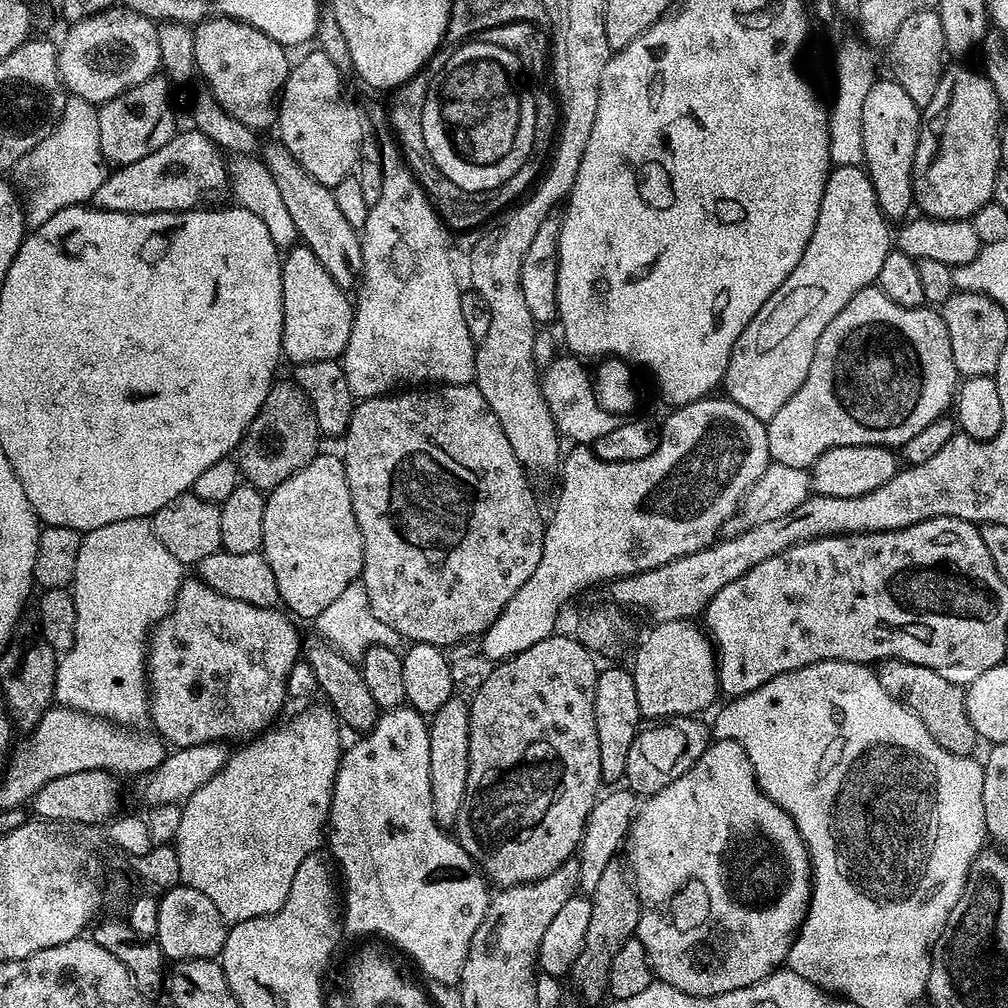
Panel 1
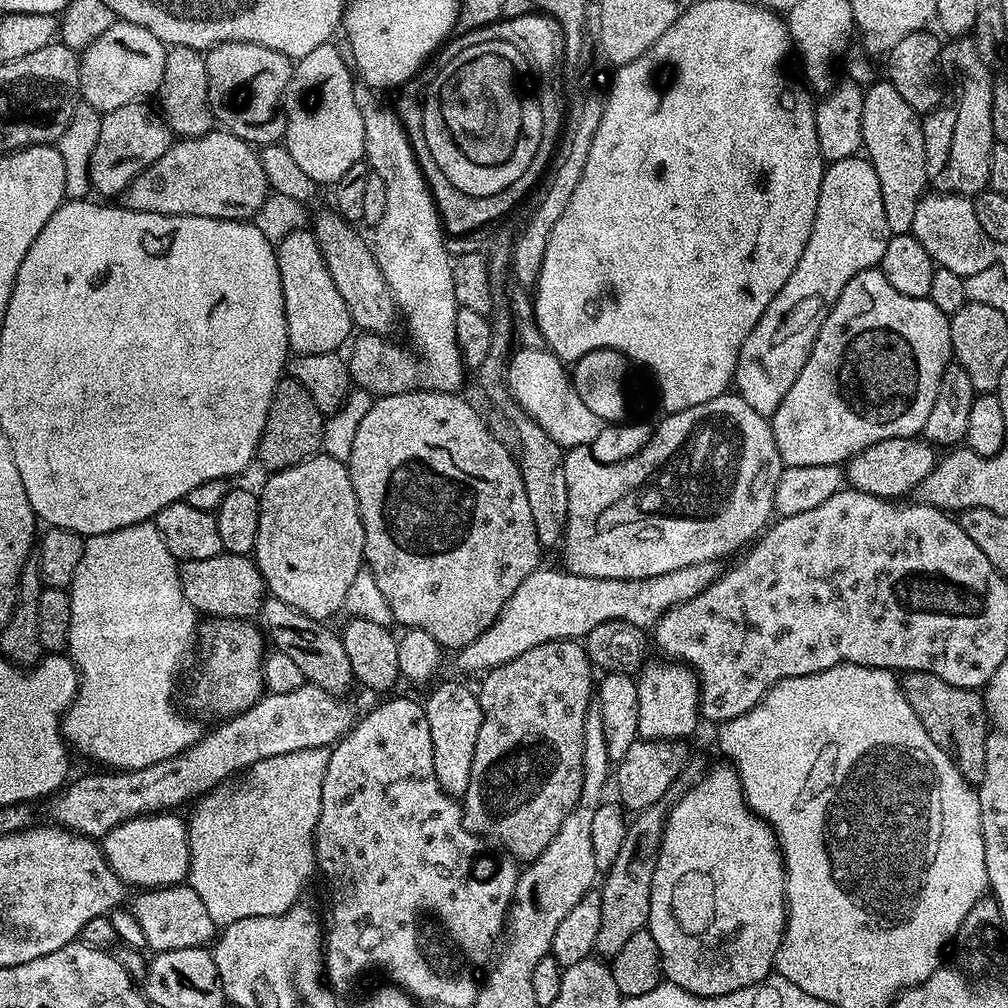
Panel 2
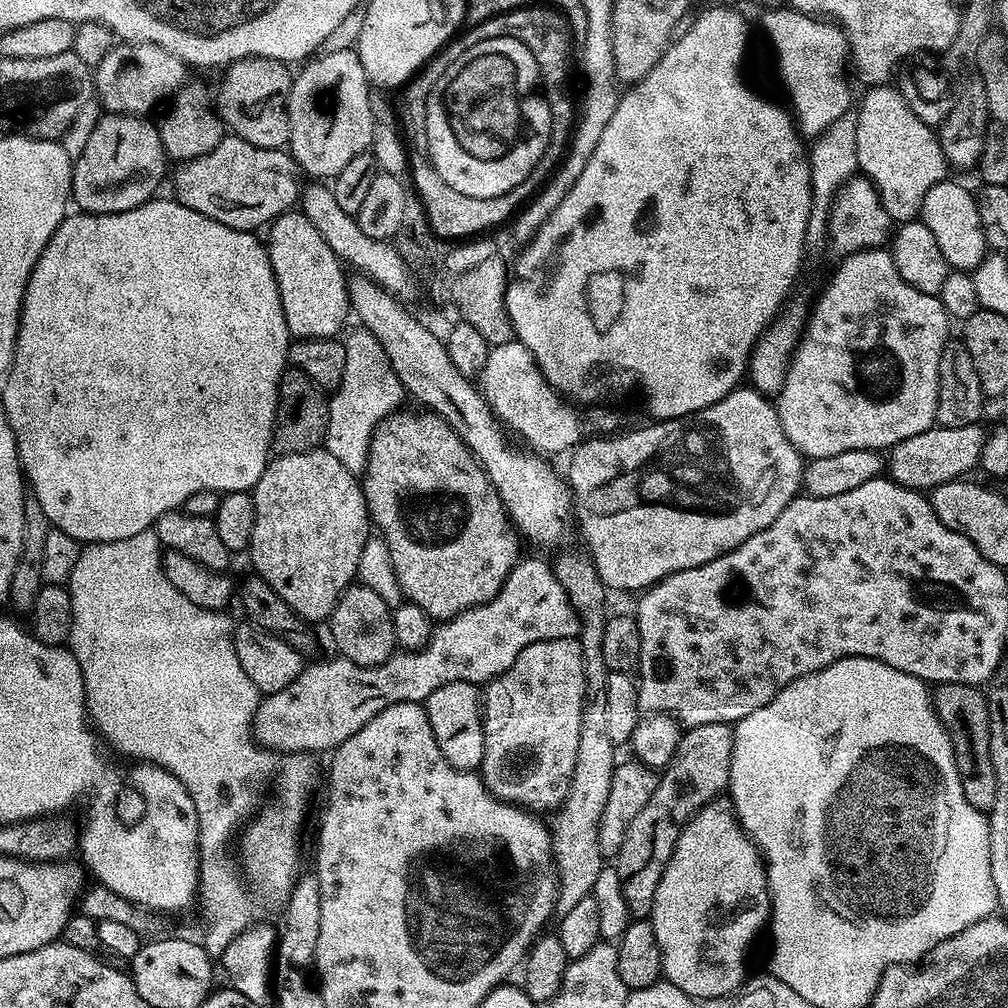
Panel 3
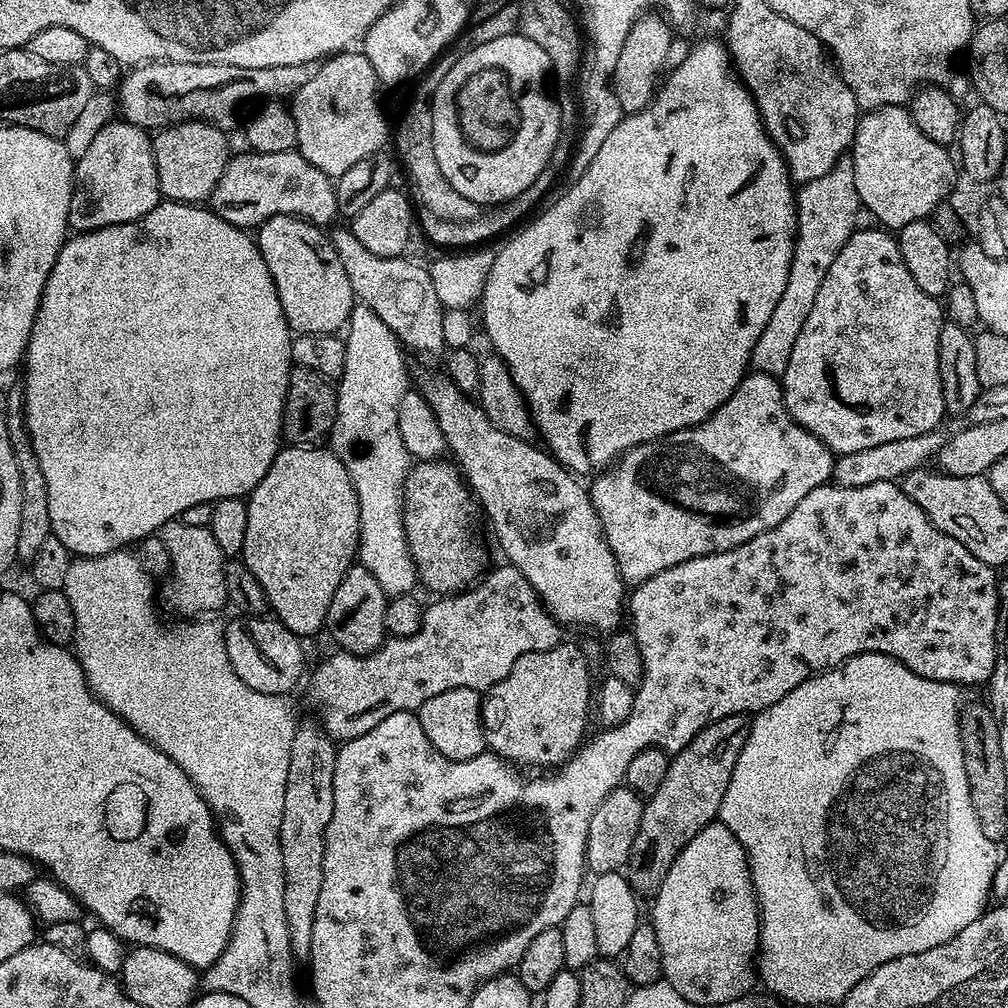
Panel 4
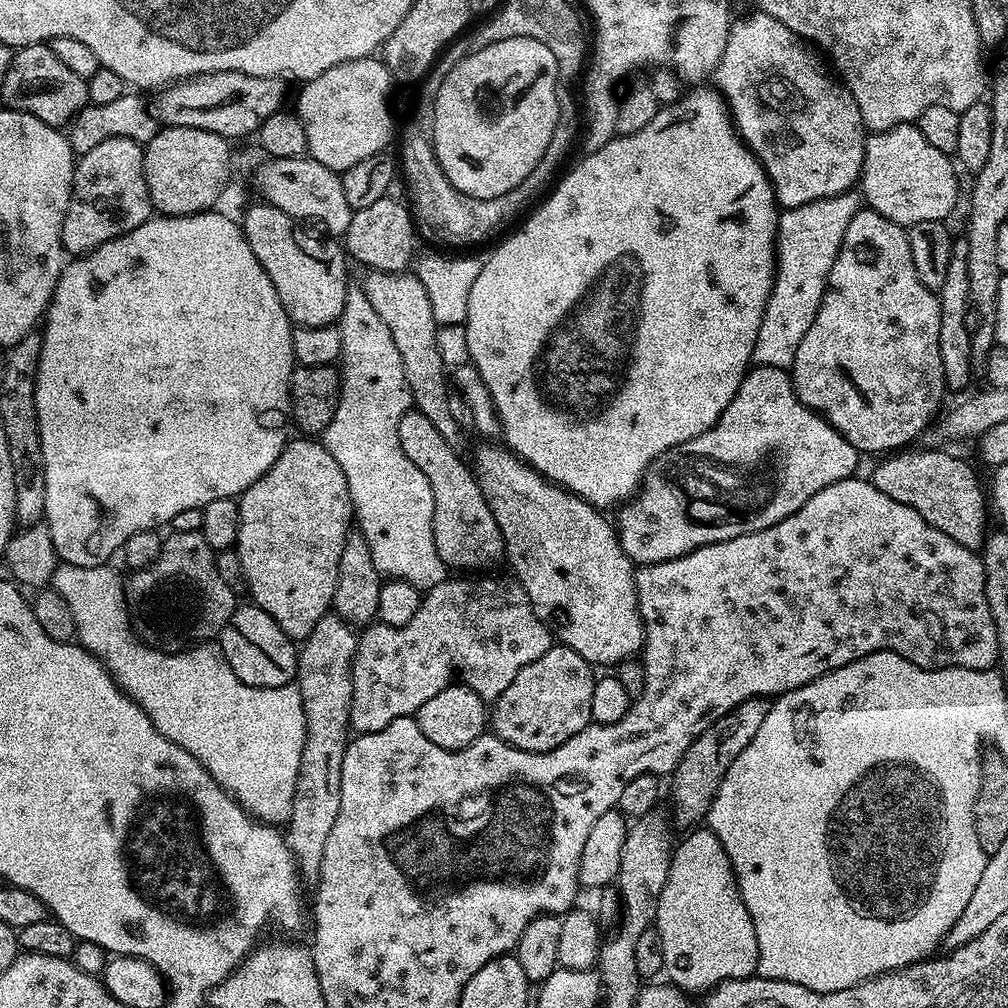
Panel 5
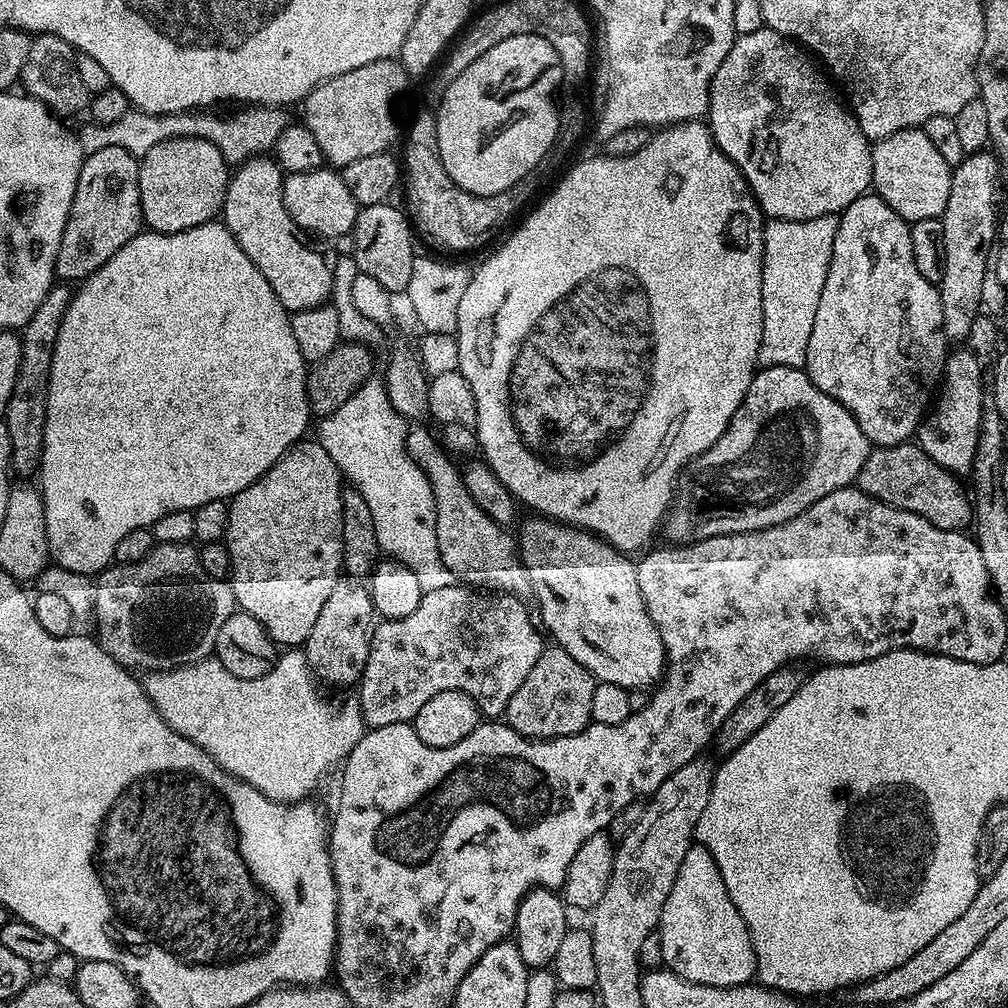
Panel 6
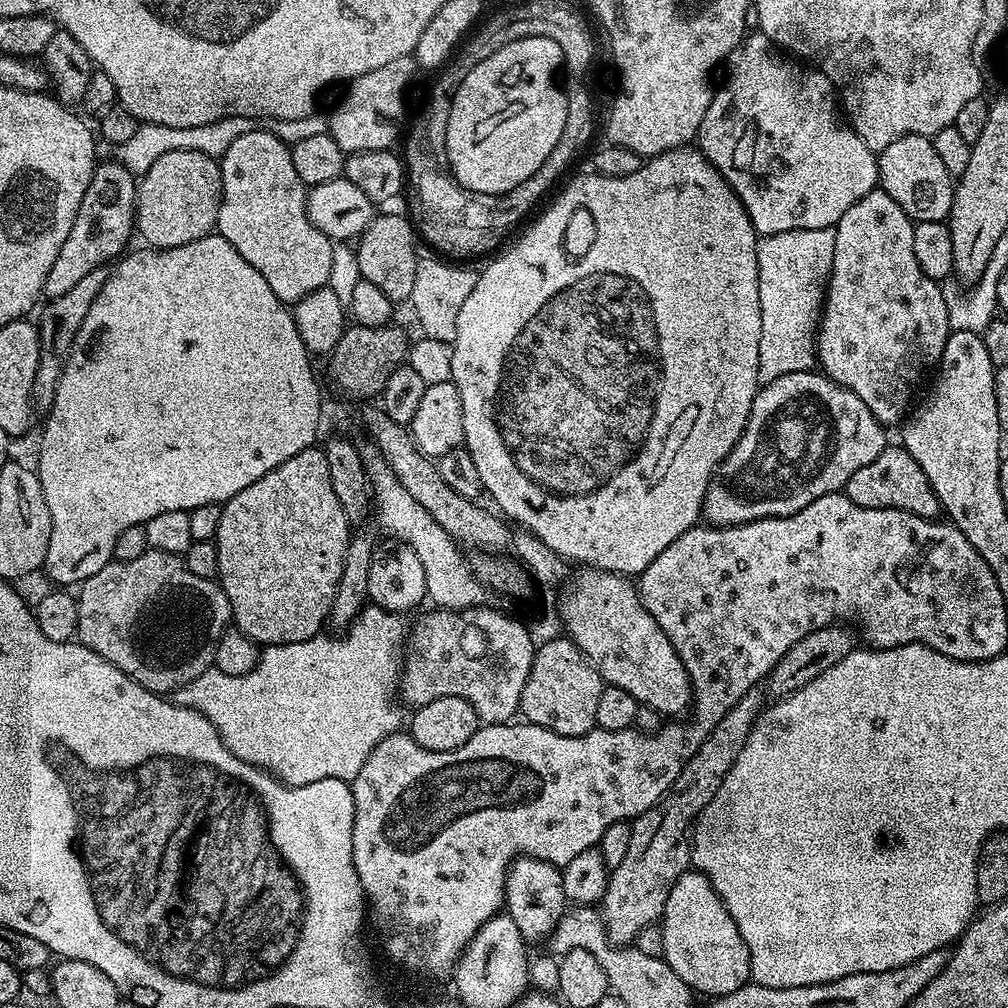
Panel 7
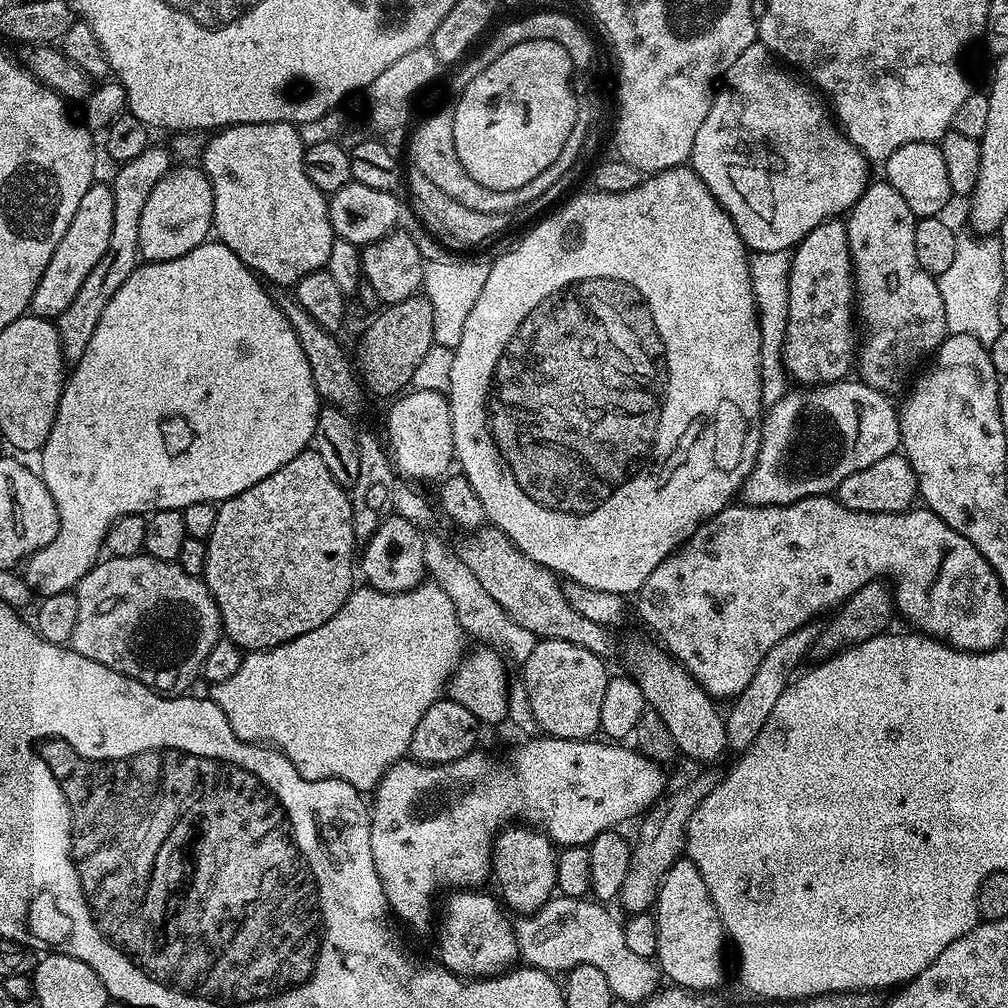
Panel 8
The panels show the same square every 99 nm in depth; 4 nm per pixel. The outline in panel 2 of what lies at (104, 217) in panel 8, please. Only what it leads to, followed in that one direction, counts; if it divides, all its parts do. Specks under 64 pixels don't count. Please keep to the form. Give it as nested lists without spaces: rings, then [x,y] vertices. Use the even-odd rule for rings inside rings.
[[[137,102],[118,106],[118,110],[105,112],[100,117],[98,142],[90,158],[88,182],[93,193],[101,192],[101,197],[119,197],[174,142],[172,131],[164,125],[164,118],[159,111],[147,108],[147,103]]]

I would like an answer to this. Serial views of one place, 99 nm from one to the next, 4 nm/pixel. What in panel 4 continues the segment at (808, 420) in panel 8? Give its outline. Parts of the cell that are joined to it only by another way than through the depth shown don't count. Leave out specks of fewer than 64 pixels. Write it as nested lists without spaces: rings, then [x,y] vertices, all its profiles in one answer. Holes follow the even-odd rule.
[[[753,371],[745,375],[740,385],[734,390],[734,394],[730,394],[730,398],[726,398],[726,402],[722,402],[722,406],[718,406],[718,410],[710,414],[710,418],[706,418],[692,428],[683,428],[672,432],[669,436],[661,436],[658,440],[647,440],[644,444],[634,446],[620,456],[616,463],[605,467],[599,473],[601,476],[590,484],[590,495],[606,542],[618,564],[620,576],[625,585],[635,586],[654,578],[654,574],[662,574],[662,570],[670,570],[670,566],[690,562],[690,558],[709,556],[737,548],[742,546],[742,542],[770,531],[774,526],[778,526],[778,522],[782,522],[782,518],[786,518],[786,514],[790,514],[790,510],[794,510],[794,506],[798,506],[798,502],[802,502],[802,498],[806,498],[806,494],[810,494],[810,490],[832,480],[833,463],[834,453],[814,434],[810,434],[810,430],[798,426],[794,418],[790,418],[784,405],[784,390],[781,381],[775,376],[767,376],[765,372]]]

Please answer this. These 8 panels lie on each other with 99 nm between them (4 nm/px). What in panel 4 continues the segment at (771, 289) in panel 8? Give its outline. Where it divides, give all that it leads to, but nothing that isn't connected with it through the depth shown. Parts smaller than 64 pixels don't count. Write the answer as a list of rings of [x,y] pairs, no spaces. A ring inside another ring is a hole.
[[[841,158],[822,178],[814,178],[796,192],[796,245],[792,251],[790,274],[786,278],[786,290],[766,322],[766,330],[758,338],[752,351],[751,367],[767,376],[783,377],[786,362],[790,362],[790,350],[798,342],[798,333],[806,322],[806,314],[814,306],[818,286],[826,279],[826,274],[838,258],[838,250],[857,231],[856,219],[862,216],[862,205],[858,190],[854,186],[854,166],[851,159]]]

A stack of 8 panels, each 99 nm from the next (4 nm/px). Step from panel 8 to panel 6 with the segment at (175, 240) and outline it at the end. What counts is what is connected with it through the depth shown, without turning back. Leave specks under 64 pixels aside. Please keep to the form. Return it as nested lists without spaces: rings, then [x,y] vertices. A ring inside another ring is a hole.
[[[197,136],[170,138],[146,150],[139,161],[140,219],[151,231],[174,234],[202,226],[221,215],[230,166],[214,142],[206,142]]]

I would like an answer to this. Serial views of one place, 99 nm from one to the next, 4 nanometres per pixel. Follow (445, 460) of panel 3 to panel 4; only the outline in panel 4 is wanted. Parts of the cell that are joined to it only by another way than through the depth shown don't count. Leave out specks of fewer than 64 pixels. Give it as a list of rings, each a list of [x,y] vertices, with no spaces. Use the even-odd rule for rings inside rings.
[[[444,458],[413,463],[409,467],[408,477],[404,479],[402,495],[404,498],[406,542],[410,546],[410,554],[416,563],[419,583],[423,587],[425,584],[430,591],[436,592],[432,594],[463,592],[465,588],[477,583],[485,571],[484,548],[476,541],[476,536],[472,533],[471,528],[472,519],[475,518],[476,512],[478,516],[478,504],[459,467]]]

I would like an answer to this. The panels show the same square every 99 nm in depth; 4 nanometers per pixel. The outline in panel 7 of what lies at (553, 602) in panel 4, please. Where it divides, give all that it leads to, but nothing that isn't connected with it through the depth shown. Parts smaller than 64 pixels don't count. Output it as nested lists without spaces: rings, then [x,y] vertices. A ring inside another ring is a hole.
[[[587,566],[581,567],[579,571],[575,573],[574,581],[575,580],[576,588],[565,587],[563,591],[560,592],[562,593],[565,591],[560,596],[560,608],[558,607],[560,623],[563,631],[566,633],[567,639],[573,640],[573,642],[579,646],[582,650],[582,654],[596,667],[596,673],[600,675],[600,678],[604,681],[605,685],[613,684],[622,690],[626,690],[626,694],[630,694],[635,698],[637,705],[653,708],[654,711],[660,713],[661,717],[676,718],[679,717],[676,716],[679,712],[687,713],[692,702],[692,684],[688,681],[686,666],[682,666],[682,658],[678,658],[674,646],[670,646],[670,638],[666,638],[662,626],[658,626],[658,622],[654,622],[654,618],[650,618],[646,606],[640,601],[637,585],[633,583],[629,577],[620,576],[617,572],[603,572],[600,568],[589,568]]]

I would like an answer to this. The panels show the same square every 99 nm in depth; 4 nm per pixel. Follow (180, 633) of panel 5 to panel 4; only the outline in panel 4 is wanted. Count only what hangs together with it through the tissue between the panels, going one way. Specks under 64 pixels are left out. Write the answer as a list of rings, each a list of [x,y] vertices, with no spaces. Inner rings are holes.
[[[177,518],[163,524],[158,535],[172,563],[167,583],[168,600],[173,610],[185,612],[188,618],[200,618],[205,614],[216,614],[220,607],[225,607],[228,604],[224,577],[226,557],[211,530],[202,526],[186,526],[183,518]]]

